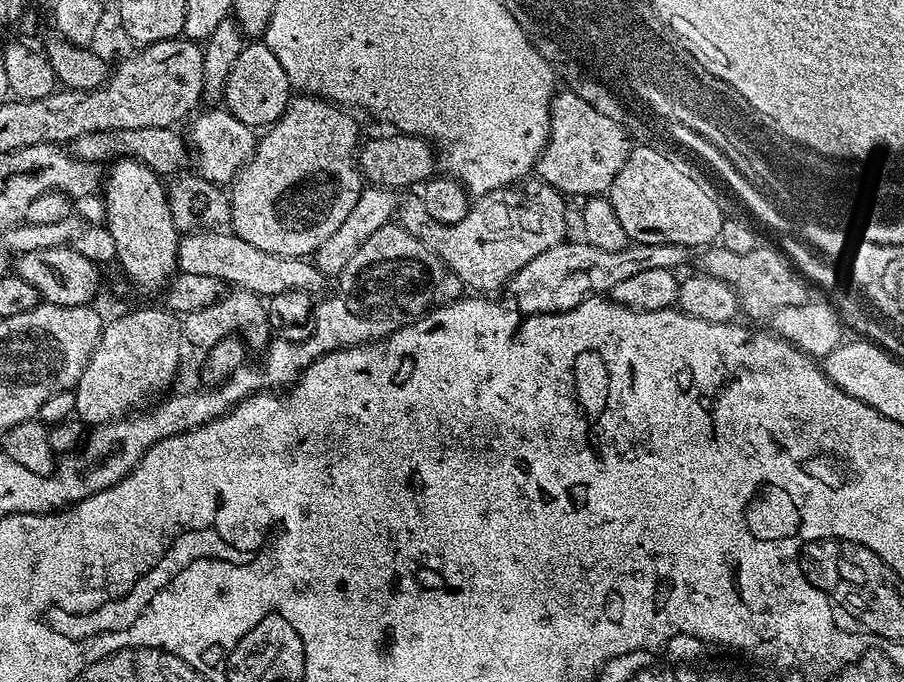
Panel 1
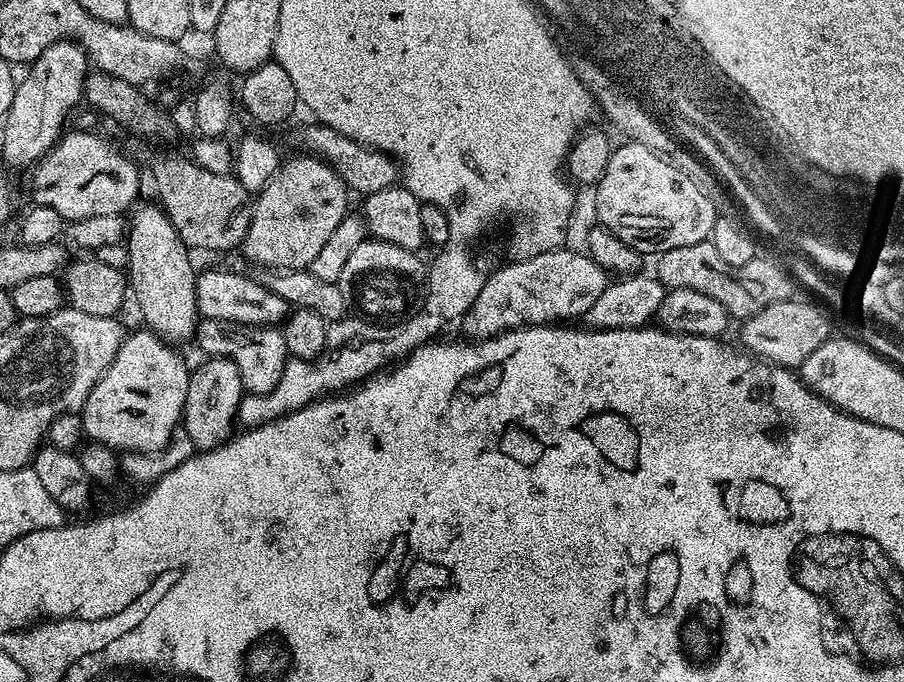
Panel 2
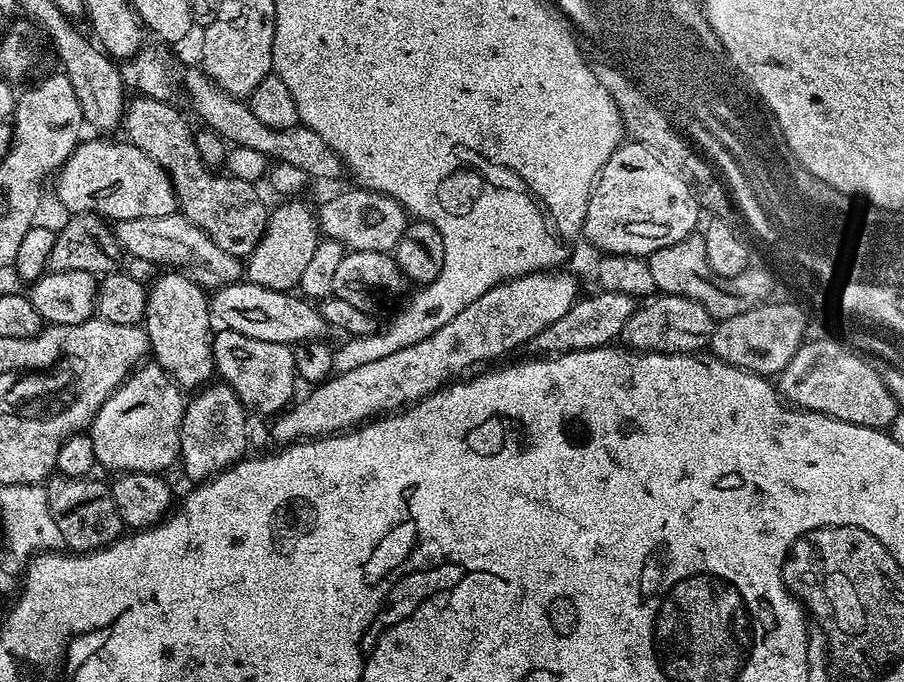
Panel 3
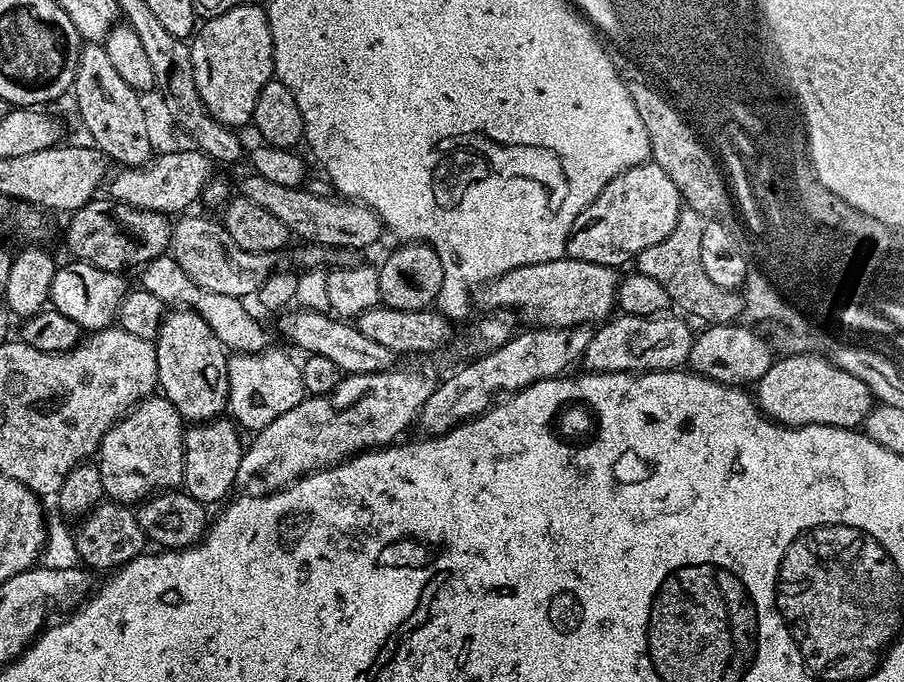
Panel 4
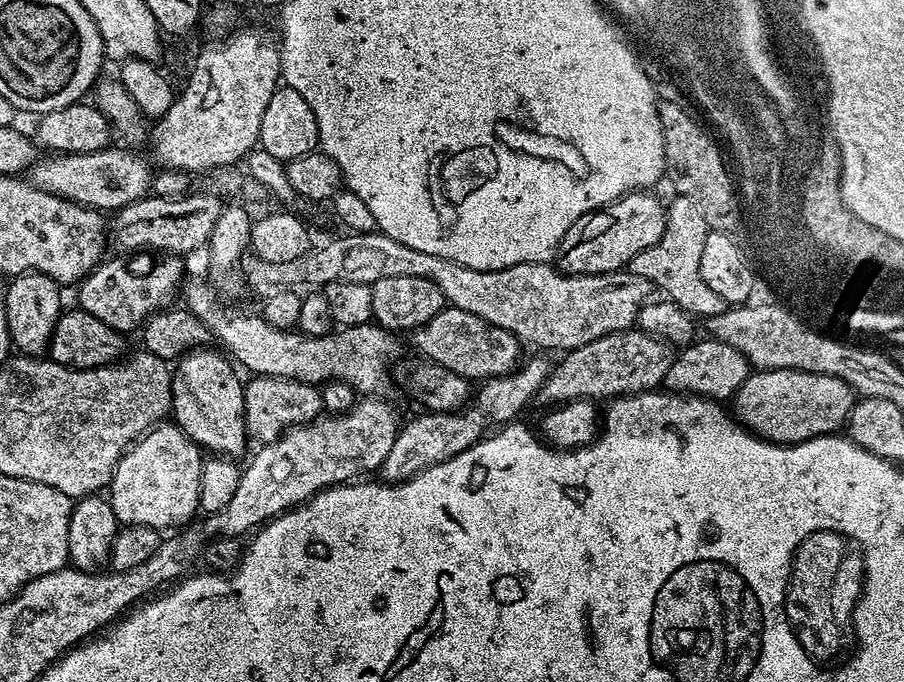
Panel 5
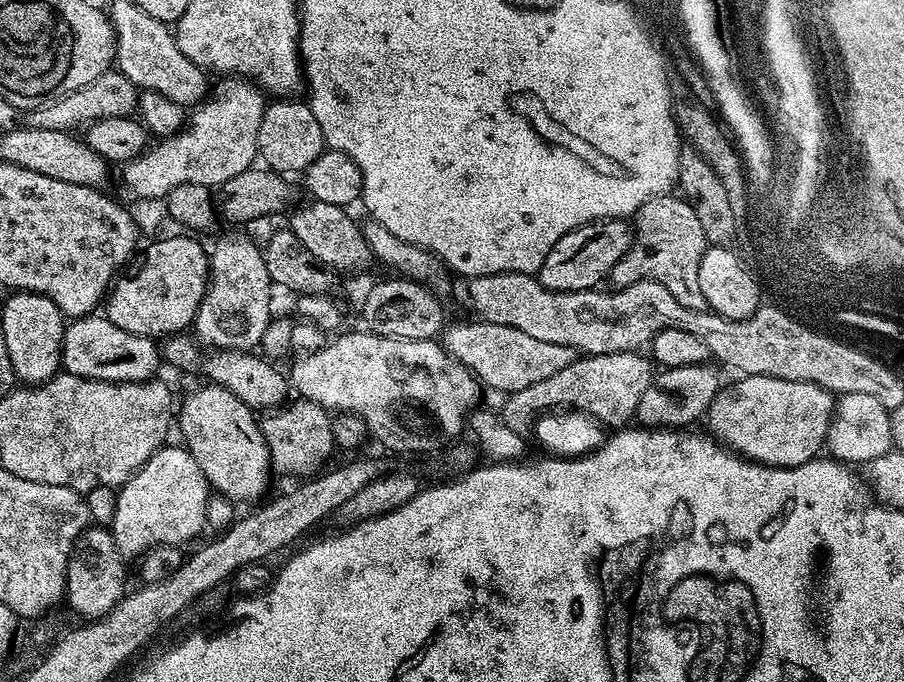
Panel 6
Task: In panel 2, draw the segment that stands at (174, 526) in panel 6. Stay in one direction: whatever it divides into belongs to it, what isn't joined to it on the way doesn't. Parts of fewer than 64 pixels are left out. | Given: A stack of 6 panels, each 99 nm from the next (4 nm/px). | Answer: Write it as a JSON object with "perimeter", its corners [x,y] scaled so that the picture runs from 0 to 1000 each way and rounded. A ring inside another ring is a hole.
{"perimeter":[[[143,485],[135,507],[122,531],[113,554],[100,572],[95,584],[91,609],[93,611],[93,636],[98,647],[115,651],[117,655],[132,660],[134,664],[175,663],[186,655],[190,638],[200,626],[206,589],[206,566],[210,534],[198,522],[196,512],[185,499],[178,499],[171,487]]]}

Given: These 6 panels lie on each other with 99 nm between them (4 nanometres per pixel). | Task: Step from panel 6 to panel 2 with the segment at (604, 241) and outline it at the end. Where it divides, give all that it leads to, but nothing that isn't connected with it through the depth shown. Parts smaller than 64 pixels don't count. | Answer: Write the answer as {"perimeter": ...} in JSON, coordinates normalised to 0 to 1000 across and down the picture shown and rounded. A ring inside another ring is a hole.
{"perimeter":[[[690,208],[690,213],[678,216],[677,230],[670,238],[666,261],[657,271],[659,280],[659,317],[663,333],[675,337],[692,361],[706,367],[709,372],[729,372],[746,367],[746,361],[768,361],[768,355],[784,350],[793,312],[784,283],[772,279],[772,273],[754,248],[747,248],[740,238],[735,238],[721,226],[712,213]]]}

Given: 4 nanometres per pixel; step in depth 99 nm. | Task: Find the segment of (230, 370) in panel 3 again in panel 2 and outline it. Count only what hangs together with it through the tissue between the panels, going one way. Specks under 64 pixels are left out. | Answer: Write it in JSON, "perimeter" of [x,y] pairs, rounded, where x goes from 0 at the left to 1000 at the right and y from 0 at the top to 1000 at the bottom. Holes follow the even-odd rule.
{"perimeter":[[[222,468],[217,478],[215,504],[226,515],[227,523],[252,522],[257,526],[263,537],[263,548],[268,548],[271,576],[294,578],[303,572],[303,566],[308,566],[308,554],[312,554],[315,531],[321,526],[316,497],[305,478],[283,479],[259,471]]]}

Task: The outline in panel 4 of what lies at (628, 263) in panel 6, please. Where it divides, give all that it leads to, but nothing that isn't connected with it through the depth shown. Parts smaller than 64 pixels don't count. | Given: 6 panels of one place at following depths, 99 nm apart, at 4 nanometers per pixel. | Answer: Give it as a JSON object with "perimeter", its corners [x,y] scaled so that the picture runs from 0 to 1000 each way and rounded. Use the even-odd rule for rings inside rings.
{"perimeter":[[[753,304],[752,318],[746,337],[728,361],[715,361],[702,378],[702,397],[723,408],[732,425],[737,425],[740,441],[749,446],[753,459],[771,463],[784,475],[808,475],[817,471],[823,455],[823,437],[817,427],[792,418],[777,391],[777,337],[780,321],[765,305]]]}

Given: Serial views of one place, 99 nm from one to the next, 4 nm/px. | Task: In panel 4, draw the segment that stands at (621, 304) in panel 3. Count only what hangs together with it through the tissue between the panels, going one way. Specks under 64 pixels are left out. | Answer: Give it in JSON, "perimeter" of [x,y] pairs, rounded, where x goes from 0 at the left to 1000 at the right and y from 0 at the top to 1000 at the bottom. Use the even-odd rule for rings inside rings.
{"perimeter":[[[585,479],[584,487],[572,485],[565,499],[555,507],[537,516],[522,528],[514,540],[506,543],[483,562],[481,572],[471,584],[462,611],[466,635],[473,639],[488,639],[499,628],[514,622],[527,610],[532,610],[544,597],[550,584],[559,578],[575,575],[596,557],[625,550],[633,532],[640,529],[646,521],[648,507],[656,490],[654,479],[644,481],[598,481]]]}

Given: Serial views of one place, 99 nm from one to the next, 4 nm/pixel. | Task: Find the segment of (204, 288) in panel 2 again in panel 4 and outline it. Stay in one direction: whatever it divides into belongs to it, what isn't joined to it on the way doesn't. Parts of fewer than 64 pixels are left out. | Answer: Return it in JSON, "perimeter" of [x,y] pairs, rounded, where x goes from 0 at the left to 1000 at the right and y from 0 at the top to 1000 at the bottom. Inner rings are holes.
{"perimeter":[[[327,452],[313,459],[308,468],[309,484],[321,496],[340,521],[354,521],[369,531],[383,548],[396,550],[403,547],[429,545],[440,531],[440,519],[410,500],[400,490],[390,474],[381,471],[364,459],[338,456]],[[326,455],[325,457],[323,457]]]}

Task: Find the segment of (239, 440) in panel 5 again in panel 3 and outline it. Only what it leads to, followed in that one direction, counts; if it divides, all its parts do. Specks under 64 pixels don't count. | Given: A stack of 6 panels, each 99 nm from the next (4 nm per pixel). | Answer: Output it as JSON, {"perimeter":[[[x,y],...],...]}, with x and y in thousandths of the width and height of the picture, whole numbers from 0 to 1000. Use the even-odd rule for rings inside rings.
{"perimeter":[[[181,396],[181,400],[175,405],[167,412],[168,422],[166,416],[163,424],[164,447],[157,471],[164,491],[167,526],[179,535],[200,570],[220,572],[237,551],[237,465],[231,430],[198,396]]]}

